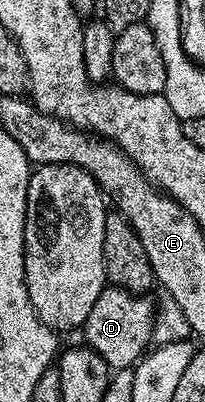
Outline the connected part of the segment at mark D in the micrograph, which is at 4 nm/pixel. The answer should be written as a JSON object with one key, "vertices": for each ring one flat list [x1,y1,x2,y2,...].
{"vertices":[[108,285,103,288,97,303,81,328,85,332,86,345,96,351,110,369,127,370,134,367,146,353,153,335,156,307,151,306,148,295,135,295,119,286]]}

